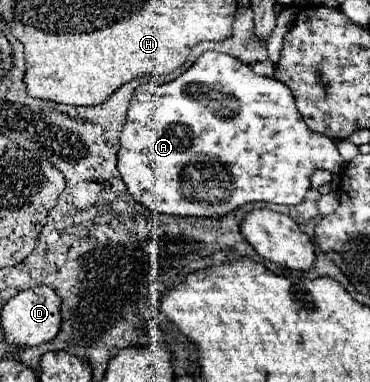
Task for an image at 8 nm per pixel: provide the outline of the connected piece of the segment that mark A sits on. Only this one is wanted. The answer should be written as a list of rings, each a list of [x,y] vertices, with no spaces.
[[[205,52],[199,56],[199,60],[187,70],[183,72],[177,80],[167,82],[167,84],[143,84],[135,90],[135,96],[131,100],[129,112],[127,112],[127,124],[121,132],[121,150],[117,152],[117,170],[129,190],[129,194],[145,208],[157,212],[157,214],[171,214],[171,216],[203,216],[203,218],[211,218],[211,216],[225,216],[237,208],[241,208],[243,204],[249,202],[269,202],[269,204],[285,204],[285,206],[297,206],[305,200],[305,194],[311,186],[311,174],[317,168],[329,170],[333,174],[339,174],[345,166],[345,160],[341,158],[335,142],[323,134],[315,134],[313,130],[307,128],[307,124],[303,122],[301,114],[295,108],[295,98],[291,94],[291,90],[287,90],[287,86],[283,86],[283,82],[275,80],[275,78],[265,78],[259,76],[251,70],[251,66],[239,62],[237,58],[229,56],[229,54],[221,54],[221,52]]]

